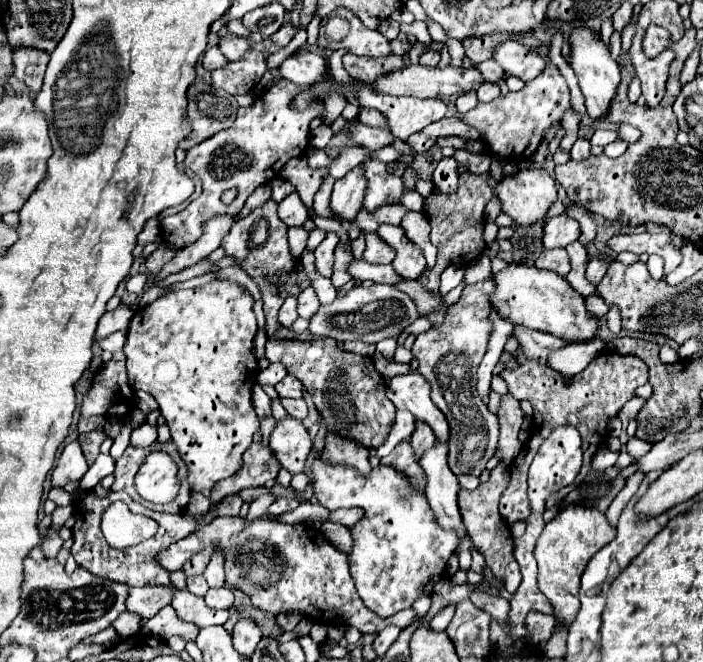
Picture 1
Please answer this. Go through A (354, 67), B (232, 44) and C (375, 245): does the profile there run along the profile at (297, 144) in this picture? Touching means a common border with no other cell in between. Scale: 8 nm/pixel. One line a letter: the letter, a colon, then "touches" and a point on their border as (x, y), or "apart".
A: apart
B: apart
C: apart

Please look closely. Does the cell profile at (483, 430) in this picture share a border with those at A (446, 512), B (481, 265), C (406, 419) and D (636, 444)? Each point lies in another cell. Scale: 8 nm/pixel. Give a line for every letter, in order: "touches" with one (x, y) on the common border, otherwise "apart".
A: touches (448, 463)
B: touches (478, 281)
C: apart
D: apart

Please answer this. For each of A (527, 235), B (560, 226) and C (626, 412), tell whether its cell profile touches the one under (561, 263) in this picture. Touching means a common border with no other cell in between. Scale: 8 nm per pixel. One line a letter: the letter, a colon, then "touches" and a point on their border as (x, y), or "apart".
A: touches (538, 255)
B: touches (554, 247)
C: apart

